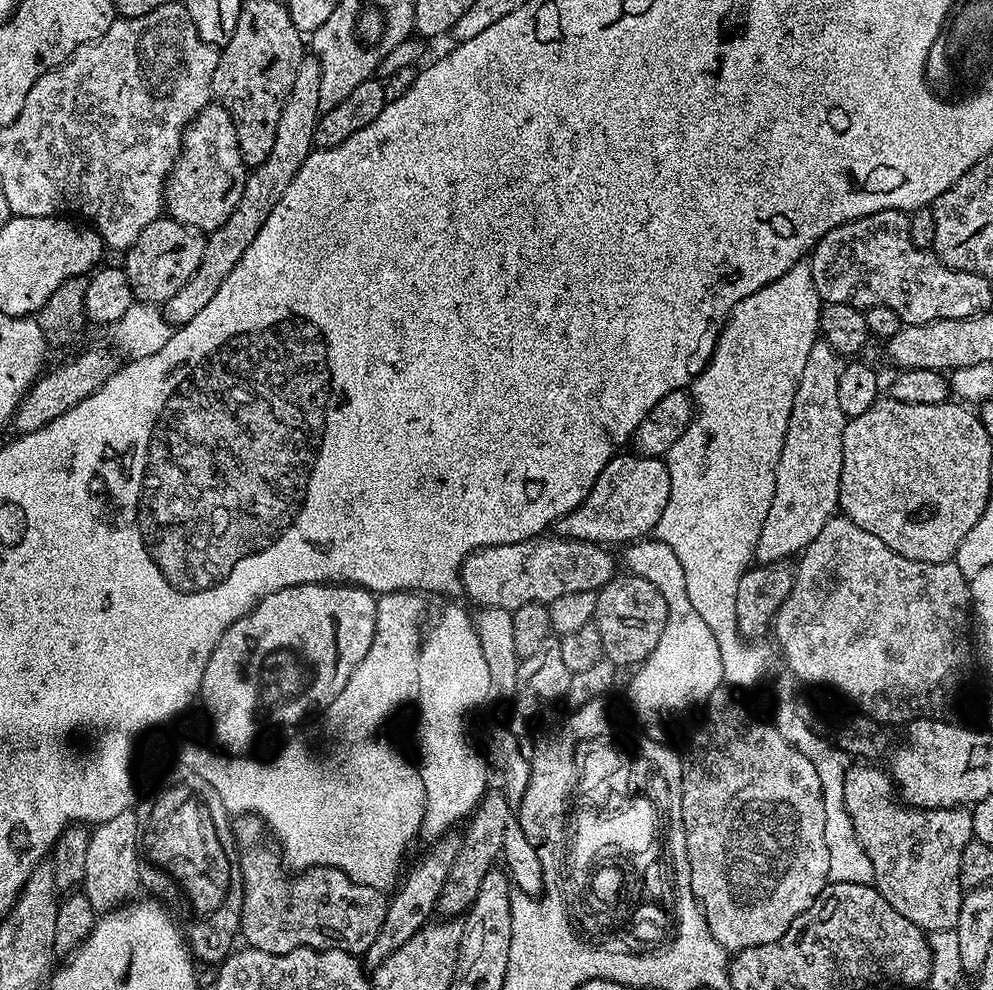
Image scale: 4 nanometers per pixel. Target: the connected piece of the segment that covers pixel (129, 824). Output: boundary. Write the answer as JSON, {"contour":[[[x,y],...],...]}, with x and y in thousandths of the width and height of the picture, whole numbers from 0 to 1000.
{"contour":[[[130,818],[115,822],[115,826],[92,837],[87,855],[87,883],[83,900],[97,921],[104,923],[132,910],[142,897],[139,826],[136,819]]]}

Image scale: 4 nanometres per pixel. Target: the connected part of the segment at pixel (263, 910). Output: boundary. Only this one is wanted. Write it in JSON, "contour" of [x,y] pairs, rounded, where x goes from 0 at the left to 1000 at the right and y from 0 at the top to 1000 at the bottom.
{"contour":[[[243,823],[236,839],[246,888],[242,945],[249,957],[281,966],[297,958],[339,958],[355,964],[370,961],[388,930],[393,910],[388,902],[356,891],[339,877],[308,877],[293,889],[286,882],[283,862],[273,852],[266,853],[268,833],[261,824]]]}

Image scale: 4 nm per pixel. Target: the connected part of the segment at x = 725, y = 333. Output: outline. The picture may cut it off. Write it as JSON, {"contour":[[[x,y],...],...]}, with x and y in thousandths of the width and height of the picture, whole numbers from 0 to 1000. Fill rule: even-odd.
{"contour":[[[814,265],[802,267],[792,277],[788,277],[788,281],[767,289],[759,297],[744,303],[737,311],[733,324],[729,326],[729,332],[726,333],[723,345],[719,349],[717,363],[713,365],[711,371],[700,377],[695,389],[695,399],[699,409],[697,424],[691,430],[688,438],[681,441],[680,446],[675,449],[671,458],[671,468],[675,479],[675,507],[671,507],[671,515],[667,515],[667,523],[663,523],[659,541],[665,548],[675,552],[675,556],[679,556],[683,568],[687,568],[687,576],[691,576],[691,596],[695,599],[695,609],[699,611],[699,616],[703,616],[703,621],[711,627],[711,633],[715,635],[715,640],[719,640],[719,648],[723,648],[723,661],[727,661],[729,691],[742,697],[759,694],[772,681],[773,674],[777,671],[777,663],[768,655],[770,653],[768,649],[752,646],[745,641],[743,622],[739,617],[739,604],[743,604],[743,588],[747,584],[747,580],[752,578],[758,569],[763,552],[763,539],[767,539],[767,527],[771,527],[771,519],[775,519],[775,507],[779,507],[781,472],[783,471],[783,463],[788,459],[788,451],[800,410],[802,385],[808,382],[812,370],[812,358],[816,358],[816,349],[824,342],[827,310],[828,304],[818,280],[818,269]]]}

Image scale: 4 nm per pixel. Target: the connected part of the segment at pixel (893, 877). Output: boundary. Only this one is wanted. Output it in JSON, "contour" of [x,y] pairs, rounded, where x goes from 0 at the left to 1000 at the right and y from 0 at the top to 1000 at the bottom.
{"contour":[[[870,770],[859,771],[852,778],[852,796],[850,809],[852,822],[860,832],[860,842],[880,875],[880,896],[886,900],[888,907],[908,923],[916,927],[932,942],[958,941],[965,931],[965,919],[971,910],[971,901],[967,896],[967,872],[969,859],[981,847],[979,843],[979,822],[974,815],[962,816],[920,816],[904,810],[904,801],[899,793],[897,783],[886,774],[875,774]]]}

